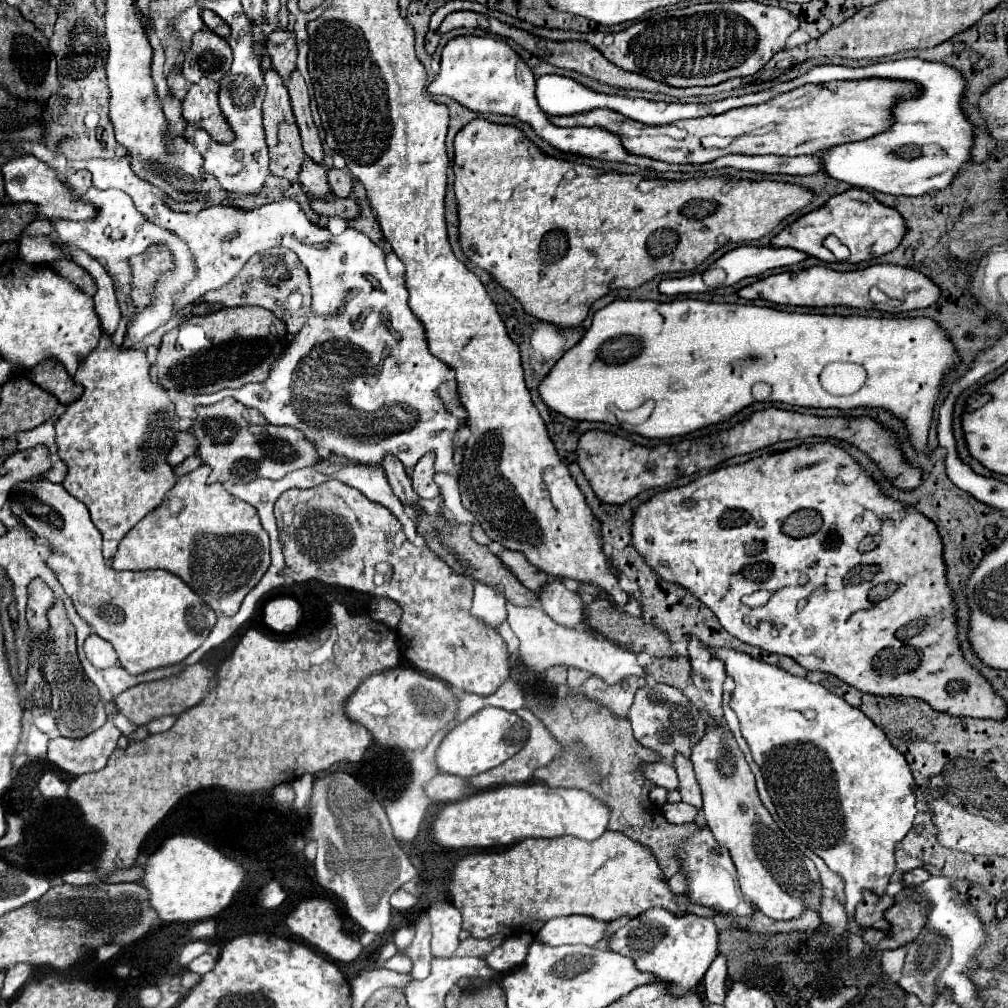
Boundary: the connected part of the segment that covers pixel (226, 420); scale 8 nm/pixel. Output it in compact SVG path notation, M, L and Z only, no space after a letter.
M225 398L217 404L211 404L211 406L197 406L197 418L195 418L193 430L195 430L195 436L199 440L199 454L201 454L203 462L211 466L211 474L207 480L209 484L213 484L213 482L245 484L245 482L251 482L255 478L279 480L293 470L301 470L305 466L315 466L317 462L323 460L317 454L315 444L311 440L307 440L297 428L267 424L267 420L263 418L263 414L259 410L251 410L233 398Z

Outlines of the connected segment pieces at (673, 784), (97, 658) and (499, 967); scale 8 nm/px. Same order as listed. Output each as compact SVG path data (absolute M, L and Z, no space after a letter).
M659 762L659 764L651 764L647 766L645 770L645 776L655 782L657 786L663 786L667 790L677 790L679 788L679 780L677 780L677 772L673 766L665 764L665 762Z
M95 634L87 636L85 654L91 660L91 664L97 668L109 668L117 662L117 656L115 656L115 650L111 648L111 644L107 644L107 640L103 640L101 636L95 636Z
M529 934L509 938L499 948L495 948L485 960L495 972L515 970L517 966L523 964L523 960L527 956L527 946L531 940L533 940L533 936L529 936Z

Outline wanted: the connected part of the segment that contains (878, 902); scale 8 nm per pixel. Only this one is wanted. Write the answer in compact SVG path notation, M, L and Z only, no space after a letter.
M863 892L863 902L855 910L855 922L859 928L875 928L887 930L889 924L885 922L883 912L893 906L891 896L877 896L873 892Z

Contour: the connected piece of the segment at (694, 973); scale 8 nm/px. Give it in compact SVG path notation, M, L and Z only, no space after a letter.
M651 908L631 918L611 940L607 940L607 948L617 954L631 956L639 970L655 974L657 980L669 982L673 994L685 994L695 990L695 986L705 976L707 968L719 954L719 932L711 918L701 918L695 914L675 916L665 908Z

